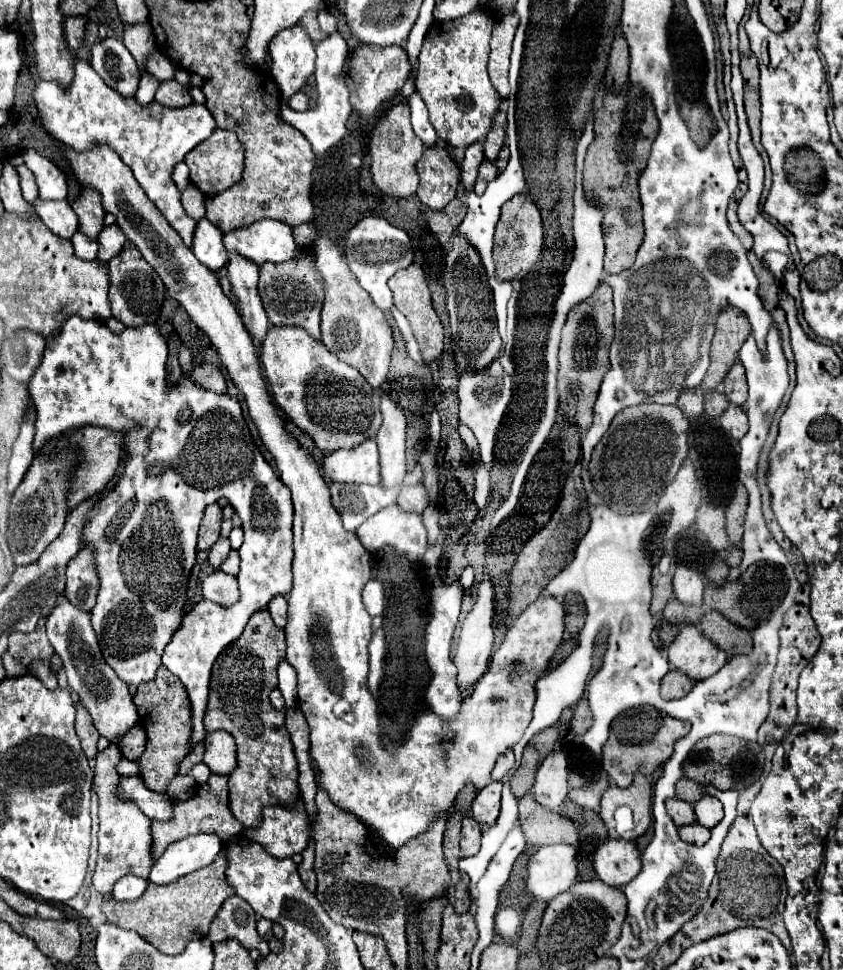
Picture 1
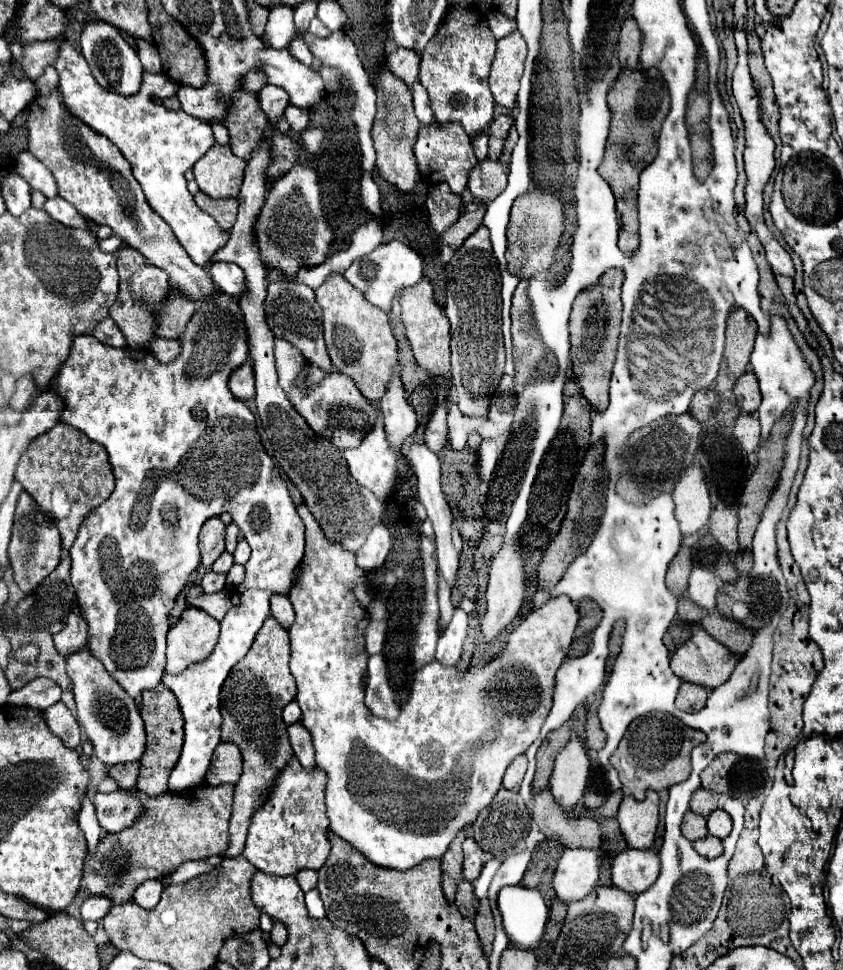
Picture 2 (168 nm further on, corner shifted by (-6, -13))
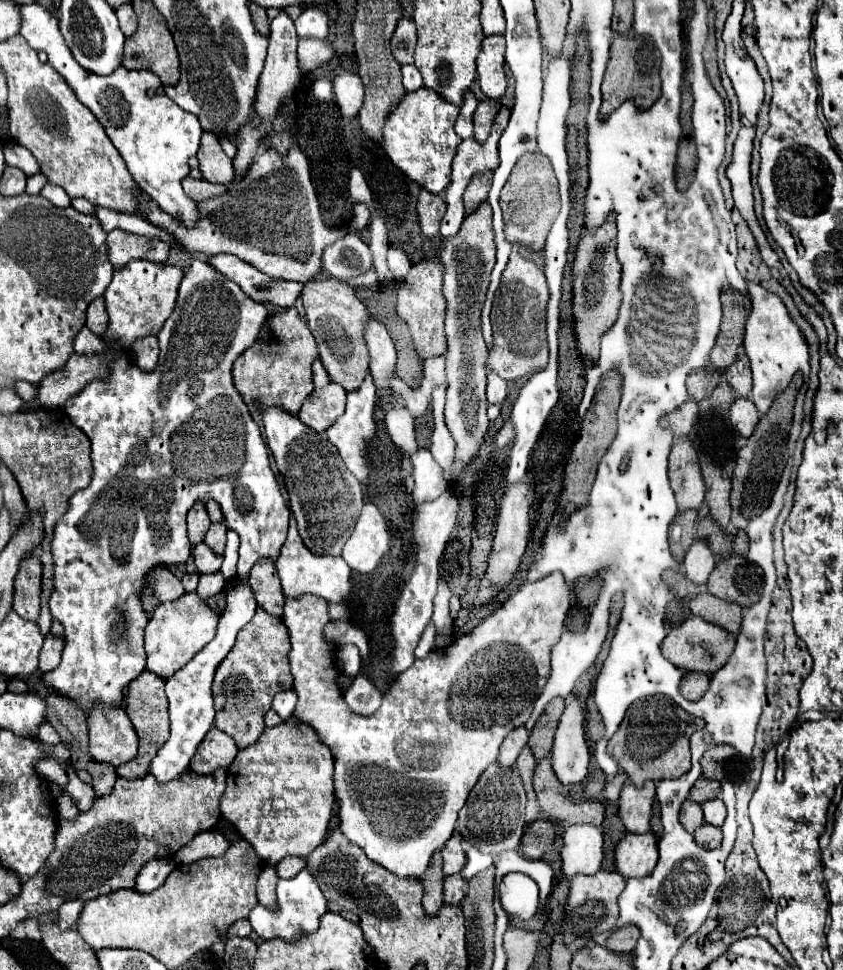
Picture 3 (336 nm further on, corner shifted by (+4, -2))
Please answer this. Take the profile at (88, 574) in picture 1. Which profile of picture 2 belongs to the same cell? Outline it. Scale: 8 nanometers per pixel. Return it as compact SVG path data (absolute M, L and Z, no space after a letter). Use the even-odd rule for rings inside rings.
M76 604L66 620L66 626L58 634L54 634L54 644L56 644L58 652L62 652L62 656L66 656L66 654L74 652L76 648L84 646L86 640L88 640L88 624L82 618L80 608Z

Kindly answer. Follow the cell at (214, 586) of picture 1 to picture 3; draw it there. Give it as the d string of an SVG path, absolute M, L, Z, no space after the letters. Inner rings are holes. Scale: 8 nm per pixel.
M158 565L158 567L148 571L146 587L152 589L154 597L160 599L162 603L176 601L176 599L180 599L184 595L184 587L182 587L180 579L176 579L176 575L164 565Z

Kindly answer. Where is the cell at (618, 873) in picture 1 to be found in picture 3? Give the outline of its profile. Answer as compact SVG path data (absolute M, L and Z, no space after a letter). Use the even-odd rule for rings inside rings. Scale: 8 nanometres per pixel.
M652 831L642 835L628 833L616 847L616 871L628 877L644 877L656 867L658 841Z

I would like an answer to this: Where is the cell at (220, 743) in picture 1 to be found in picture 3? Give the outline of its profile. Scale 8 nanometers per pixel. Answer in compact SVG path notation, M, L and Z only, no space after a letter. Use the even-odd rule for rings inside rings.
M212 727L202 739L202 743L198 745L198 751L190 761L190 769L202 775L208 775L218 767L226 769L234 761L236 753L238 753L238 747L234 739L222 733L220 729Z

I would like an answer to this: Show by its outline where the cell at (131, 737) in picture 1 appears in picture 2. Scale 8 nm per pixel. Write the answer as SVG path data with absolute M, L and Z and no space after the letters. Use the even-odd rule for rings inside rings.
M126 762L108 768L108 776L114 778L122 790L132 790L140 772L140 762Z

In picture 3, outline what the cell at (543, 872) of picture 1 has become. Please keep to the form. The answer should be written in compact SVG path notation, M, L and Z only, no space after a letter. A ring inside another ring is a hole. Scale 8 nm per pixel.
M590 823L570 825L560 849L562 871L570 879L576 873L594 875L604 859L604 831Z

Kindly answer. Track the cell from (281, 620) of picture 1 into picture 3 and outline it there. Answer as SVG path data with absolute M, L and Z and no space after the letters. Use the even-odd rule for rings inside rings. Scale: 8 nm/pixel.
M262 559L258 561L250 575L248 575L248 585L256 597L256 605L264 609L270 615L282 617L282 607L284 607L284 593L280 587L280 579L276 575L274 561Z

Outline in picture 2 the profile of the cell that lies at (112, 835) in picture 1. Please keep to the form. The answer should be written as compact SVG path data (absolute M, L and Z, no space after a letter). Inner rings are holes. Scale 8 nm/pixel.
M88 896L80 908L82 920L102 920L112 906L114 902L108 896Z

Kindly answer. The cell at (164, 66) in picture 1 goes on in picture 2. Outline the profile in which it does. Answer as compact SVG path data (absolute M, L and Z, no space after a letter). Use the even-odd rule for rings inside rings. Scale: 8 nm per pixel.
M138 40L138 58L140 58L146 72L162 74L162 60L158 56L158 48L154 42Z

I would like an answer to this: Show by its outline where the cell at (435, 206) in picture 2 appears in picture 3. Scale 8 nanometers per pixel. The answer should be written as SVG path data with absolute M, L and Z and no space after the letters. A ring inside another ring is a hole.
M422 189L418 199L418 219L420 219L420 229L426 237L438 235L444 213L446 213L444 199L440 195L432 195L426 189Z

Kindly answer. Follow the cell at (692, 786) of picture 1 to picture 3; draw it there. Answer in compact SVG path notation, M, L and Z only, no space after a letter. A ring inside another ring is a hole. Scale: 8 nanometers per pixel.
M700 777L694 787L690 789L690 799L694 799L696 803L704 803L710 799L716 799L720 795L720 781L708 779L708 777Z

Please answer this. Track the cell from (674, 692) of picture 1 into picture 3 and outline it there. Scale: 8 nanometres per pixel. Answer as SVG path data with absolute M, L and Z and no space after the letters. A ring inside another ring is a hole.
M686 673L680 685L680 691L688 701L698 701L708 691L708 685L710 685L708 673Z

